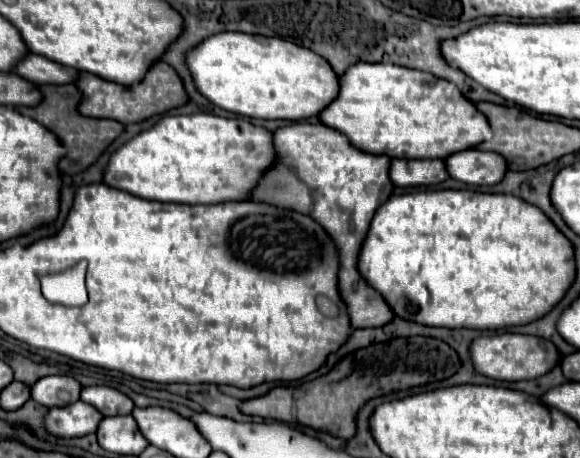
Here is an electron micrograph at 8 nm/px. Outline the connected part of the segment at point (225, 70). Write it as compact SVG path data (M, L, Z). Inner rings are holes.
M222 32L188 52L196 88L216 106L260 120L306 120L336 100L340 78L316 52L282 38Z

